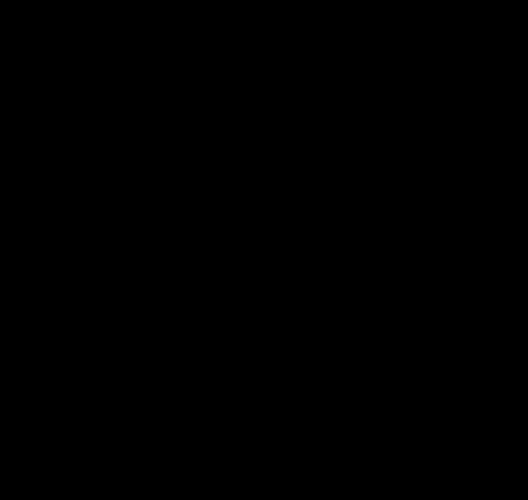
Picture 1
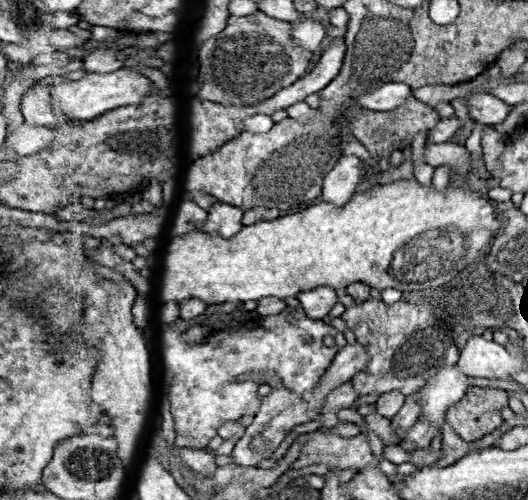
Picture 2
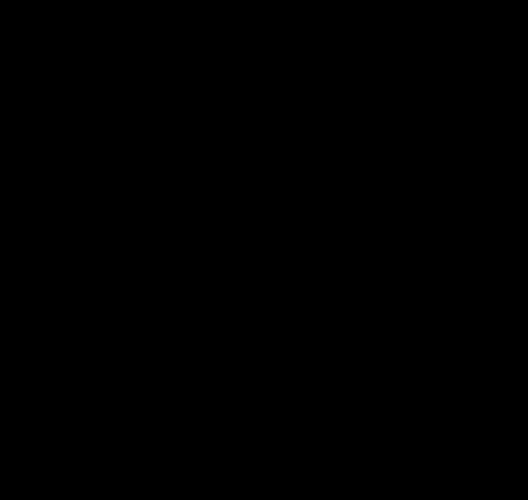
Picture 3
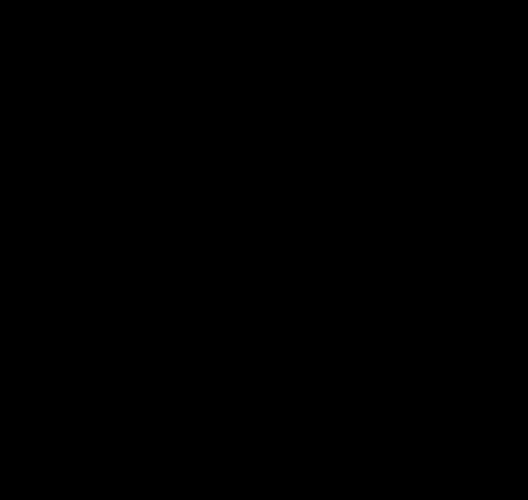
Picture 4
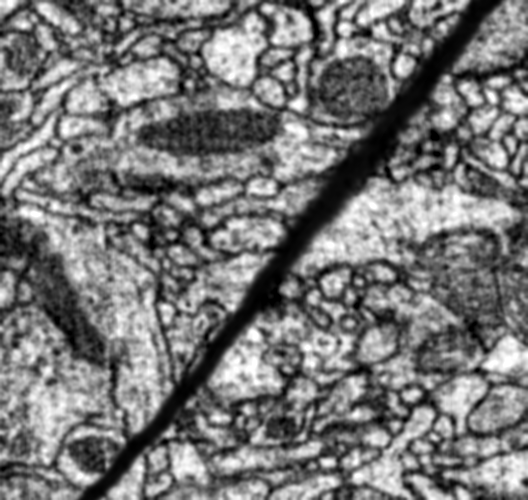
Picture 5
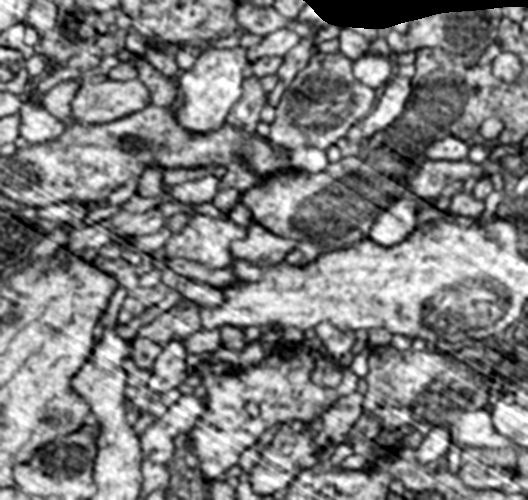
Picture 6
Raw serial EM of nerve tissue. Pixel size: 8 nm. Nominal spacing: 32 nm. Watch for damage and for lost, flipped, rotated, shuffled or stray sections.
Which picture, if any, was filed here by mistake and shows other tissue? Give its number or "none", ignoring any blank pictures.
none

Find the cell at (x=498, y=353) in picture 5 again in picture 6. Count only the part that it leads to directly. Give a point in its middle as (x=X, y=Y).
(x=522, y=427)

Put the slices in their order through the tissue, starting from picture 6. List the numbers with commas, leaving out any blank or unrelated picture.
6, 2, 5

